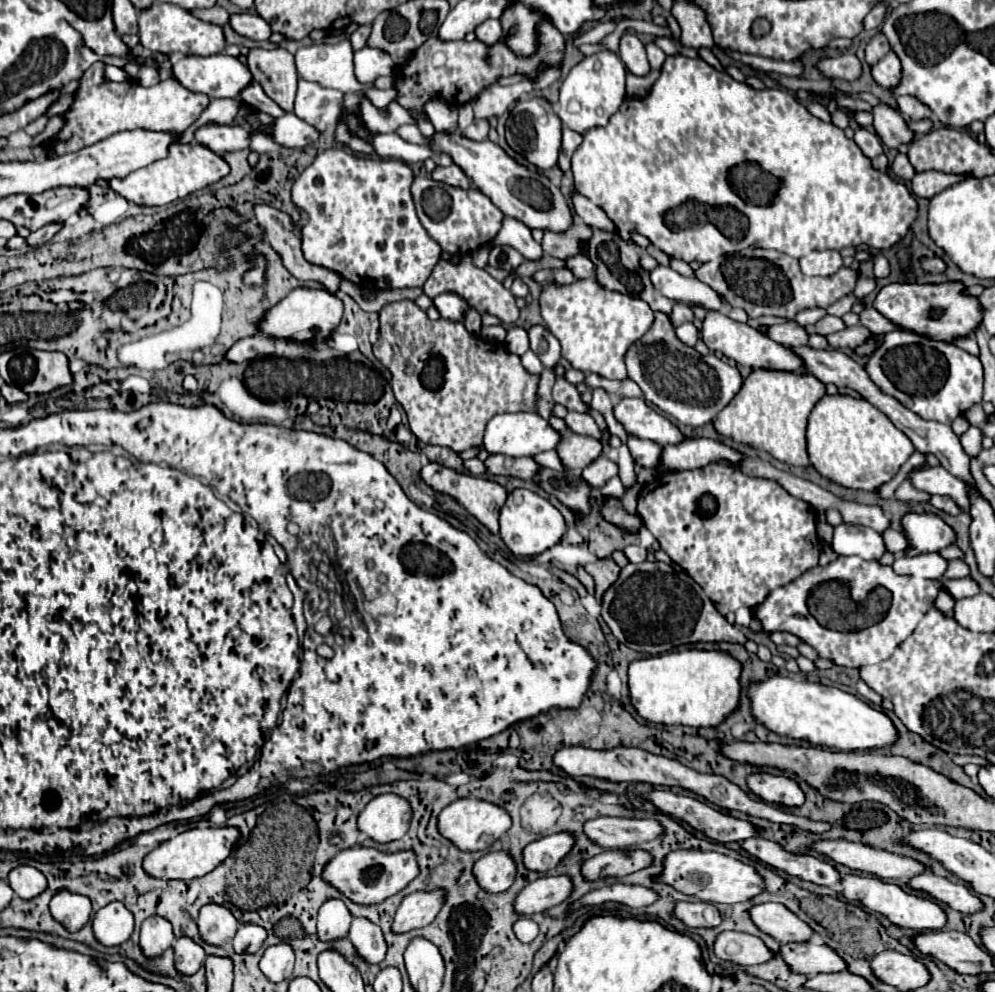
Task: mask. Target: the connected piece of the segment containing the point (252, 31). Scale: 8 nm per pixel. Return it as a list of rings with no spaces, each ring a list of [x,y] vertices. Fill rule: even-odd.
[[[234,14],[230,16],[230,24],[238,34],[252,40],[268,40],[272,36],[270,24],[256,14]]]

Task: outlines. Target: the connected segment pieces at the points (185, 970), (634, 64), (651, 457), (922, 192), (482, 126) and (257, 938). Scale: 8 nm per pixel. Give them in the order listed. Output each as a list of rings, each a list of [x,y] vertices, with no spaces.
[[[188,936],[176,938],[172,948],[174,948],[174,954],[176,954],[176,968],[182,974],[194,974],[202,966],[202,960],[206,958],[204,948]]]
[[[624,32],[620,38],[620,50],[618,50],[622,62],[626,64],[626,68],[638,76],[648,74],[650,64],[646,60],[646,50],[644,44],[630,32]]]
[[[628,436],[628,448],[636,464],[644,468],[656,468],[662,458],[662,446],[654,444],[652,440],[638,440],[634,436]]]
[[[936,170],[918,172],[912,178],[912,192],[918,198],[932,198],[934,194],[942,192],[944,188],[948,188],[964,178],[966,178],[966,174],[946,174],[946,172],[936,172]]]
[[[474,120],[462,134],[470,140],[486,140],[488,138],[488,120]]]
[[[240,924],[234,936],[236,952],[256,952],[266,938],[266,930],[258,924]]]

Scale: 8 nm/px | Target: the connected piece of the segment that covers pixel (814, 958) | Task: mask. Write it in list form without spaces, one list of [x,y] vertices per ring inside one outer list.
[[[786,944],[780,950],[786,960],[786,964],[790,966],[792,972],[798,974],[822,974],[822,972],[844,972],[848,970],[848,964],[844,962],[844,958],[832,950],[826,944]]]

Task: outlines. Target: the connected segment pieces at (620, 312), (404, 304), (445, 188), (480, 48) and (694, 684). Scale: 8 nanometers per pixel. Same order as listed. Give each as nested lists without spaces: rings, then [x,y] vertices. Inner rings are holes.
[[[576,280],[572,284],[556,284],[548,282],[540,294],[540,310],[548,330],[560,340],[562,344],[562,358],[572,364],[572,368],[582,372],[596,372],[610,380],[626,380],[626,364],[624,356],[628,348],[638,342],[654,324],[654,310],[640,298],[630,294],[620,294],[614,290],[604,288],[596,280]]]
[[[412,300],[394,302],[394,304],[388,304],[388,306],[384,306],[384,308],[380,310],[380,338],[378,338],[378,342],[374,344],[374,356],[392,372],[392,390],[394,390],[394,396],[396,400],[400,402],[400,406],[404,408],[406,416],[408,416],[408,424],[410,424],[412,434],[414,434],[420,442],[424,442],[424,444],[438,444],[438,446],[448,446],[448,448],[452,448],[454,452],[464,452],[464,450],[468,450],[468,448],[472,448],[472,446],[482,446],[482,434],[484,434],[486,422],[488,422],[494,414],[500,414],[500,412],[520,412],[520,410],[522,410],[522,412],[538,412],[538,384],[540,384],[540,376],[530,374],[530,372],[522,366],[520,356],[508,352],[502,344],[490,344],[490,342],[482,340],[480,336],[470,334],[462,322],[452,322],[452,320],[444,320],[444,318],[440,318],[440,320],[430,320],[428,314],[426,314],[422,308],[418,308]],[[434,355],[440,356],[444,363],[444,369],[447,370],[446,374],[444,373],[442,392],[426,392],[426,388],[422,388],[419,377],[428,360]],[[410,364],[415,371],[412,372],[412,374],[408,374],[408,370],[406,370]]]
[[[418,176],[412,182],[412,196],[422,226],[448,254],[470,254],[476,248],[486,246],[492,242],[504,222],[502,210],[476,188],[460,190],[444,182],[436,182],[430,176]]]
[[[542,22],[540,24],[540,48],[534,56],[530,58],[518,58],[514,56],[504,44],[496,42],[494,46],[486,46],[478,40],[466,42],[466,40],[456,40],[456,42],[440,42],[438,38],[426,40],[412,56],[412,62],[408,68],[402,70],[402,74],[396,76],[396,90],[400,92],[398,102],[404,108],[414,108],[422,114],[424,102],[430,98],[440,98],[446,100],[448,104],[462,106],[464,102],[474,100],[486,86],[494,84],[498,76],[512,76],[512,74],[534,74],[536,66],[546,60],[548,64],[560,64],[562,54],[564,54],[564,40],[562,34],[550,24]]]
[[[676,650],[634,660],[628,668],[630,700],[636,712],[654,724],[708,728],[722,724],[740,706],[742,662],[720,650]]]

